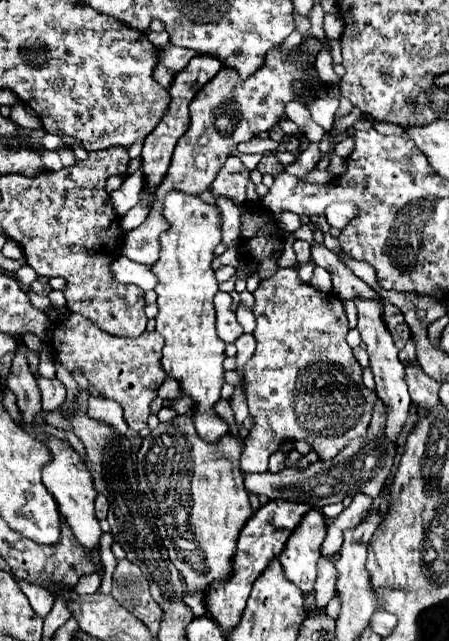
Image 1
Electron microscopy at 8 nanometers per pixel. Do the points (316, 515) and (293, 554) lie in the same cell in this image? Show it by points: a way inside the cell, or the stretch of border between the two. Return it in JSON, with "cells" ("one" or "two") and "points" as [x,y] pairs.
{"cells":"one","points":[[291,550]]}

